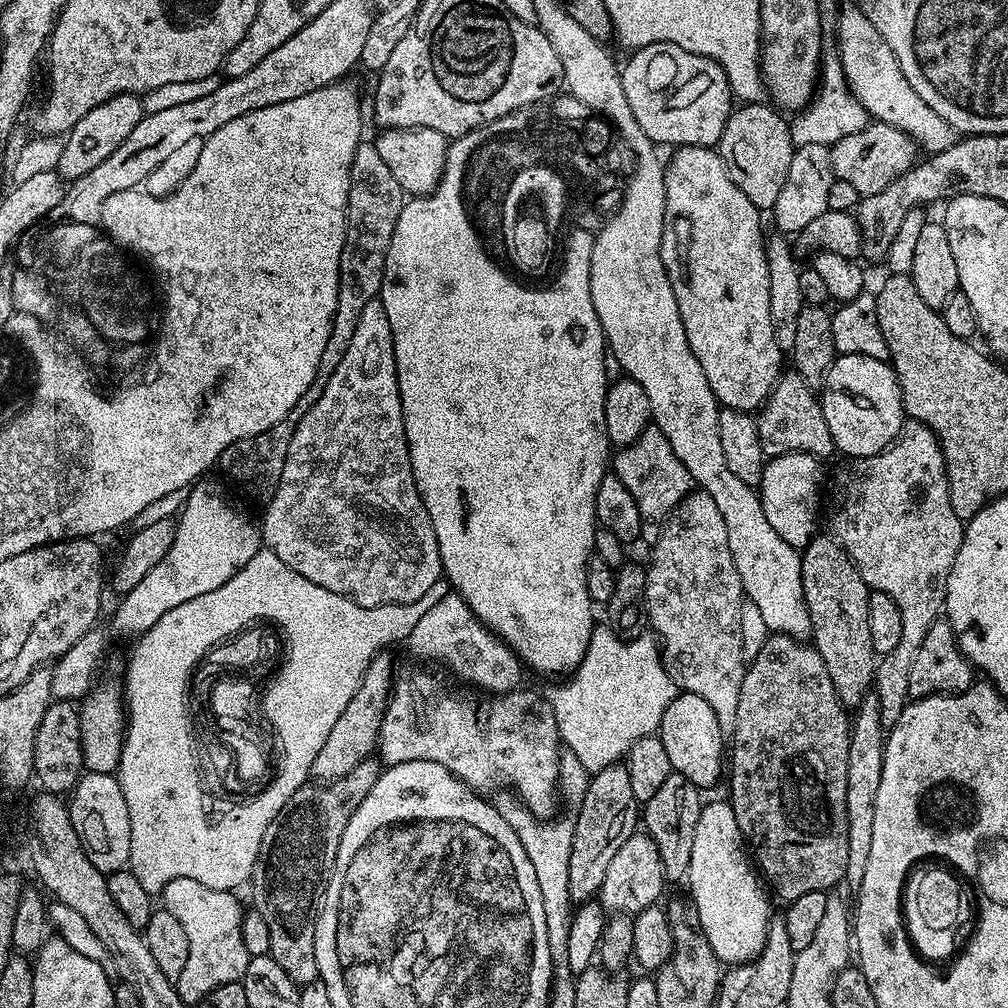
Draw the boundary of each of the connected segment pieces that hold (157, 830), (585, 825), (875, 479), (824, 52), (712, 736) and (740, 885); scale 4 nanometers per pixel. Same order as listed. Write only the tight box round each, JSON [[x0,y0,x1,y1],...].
[[118,546,442,894],[570,762,638,902],[831,419,965,730],[789,27,870,149],[658,692,726,790],[686,799,770,965]]

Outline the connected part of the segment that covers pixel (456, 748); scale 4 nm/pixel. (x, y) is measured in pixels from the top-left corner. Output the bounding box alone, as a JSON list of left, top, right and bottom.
[379,668,562,817]

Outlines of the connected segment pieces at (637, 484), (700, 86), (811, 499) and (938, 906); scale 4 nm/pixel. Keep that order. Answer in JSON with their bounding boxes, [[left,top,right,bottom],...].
[[610,426,693,546],[620,42,734,148],[758,452,820,550],[896,854,984,972]]

